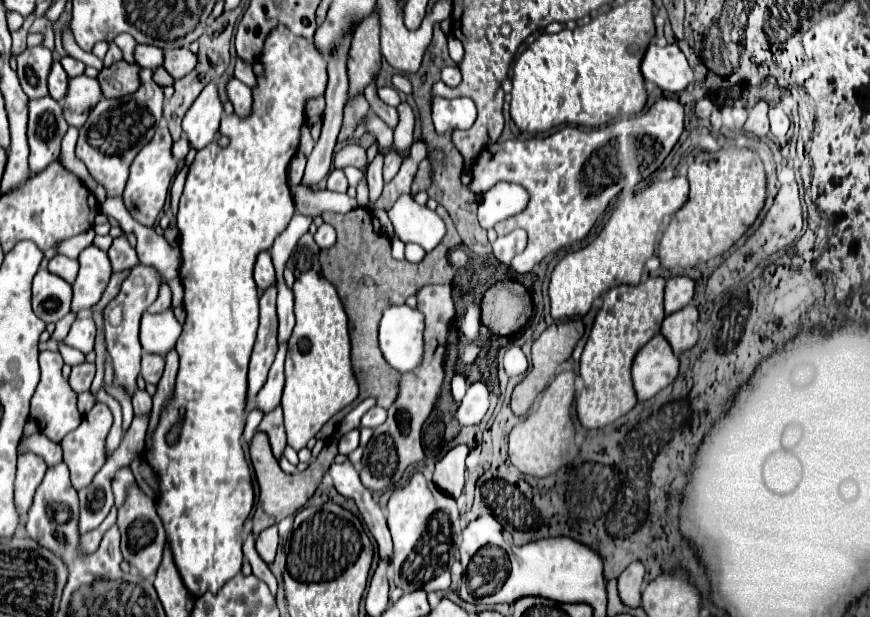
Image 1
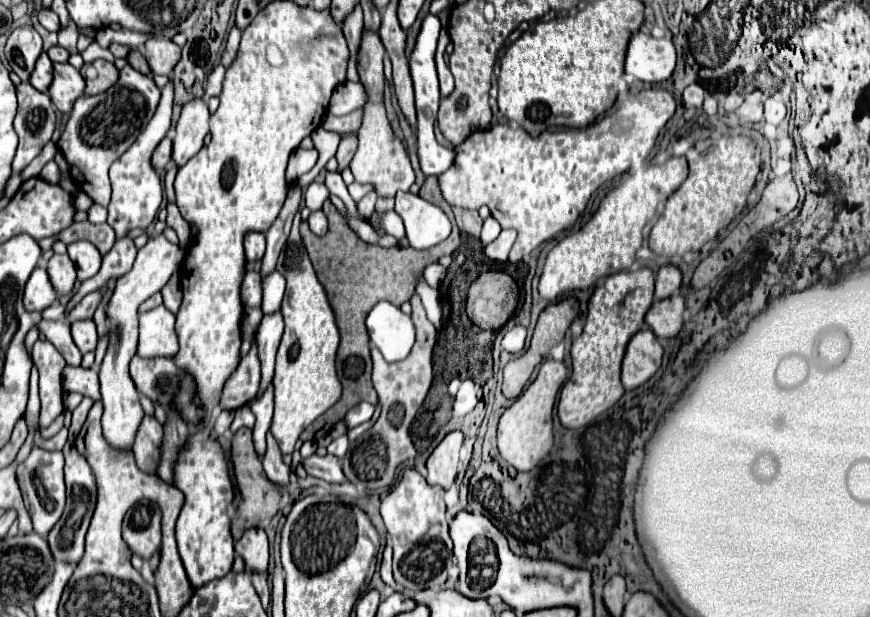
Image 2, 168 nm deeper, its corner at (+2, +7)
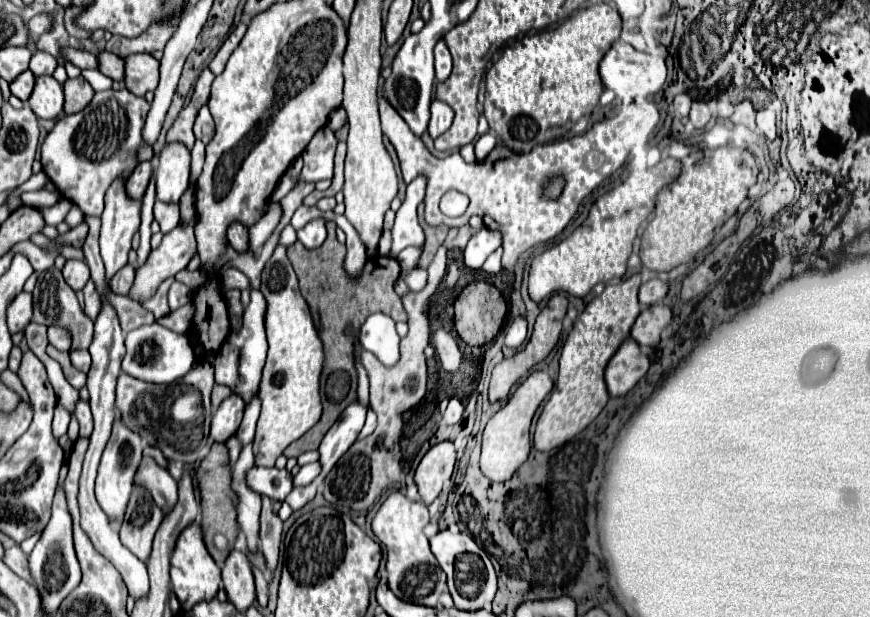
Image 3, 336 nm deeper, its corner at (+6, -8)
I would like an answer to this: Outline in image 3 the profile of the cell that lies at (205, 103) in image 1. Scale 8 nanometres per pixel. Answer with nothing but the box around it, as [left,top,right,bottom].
[156,142,190,202]

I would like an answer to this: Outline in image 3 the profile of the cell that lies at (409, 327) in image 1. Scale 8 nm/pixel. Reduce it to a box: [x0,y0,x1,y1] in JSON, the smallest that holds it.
[360,314,400,368]

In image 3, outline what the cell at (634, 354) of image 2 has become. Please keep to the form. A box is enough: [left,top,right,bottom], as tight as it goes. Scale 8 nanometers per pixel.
[606,338,650,396]

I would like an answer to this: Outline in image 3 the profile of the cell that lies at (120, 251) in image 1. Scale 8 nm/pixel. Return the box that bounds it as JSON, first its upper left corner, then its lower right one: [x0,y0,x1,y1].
[110,264,134,294]

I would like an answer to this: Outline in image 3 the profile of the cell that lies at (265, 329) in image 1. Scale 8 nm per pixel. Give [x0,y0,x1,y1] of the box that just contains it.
[210,394,246,442]

